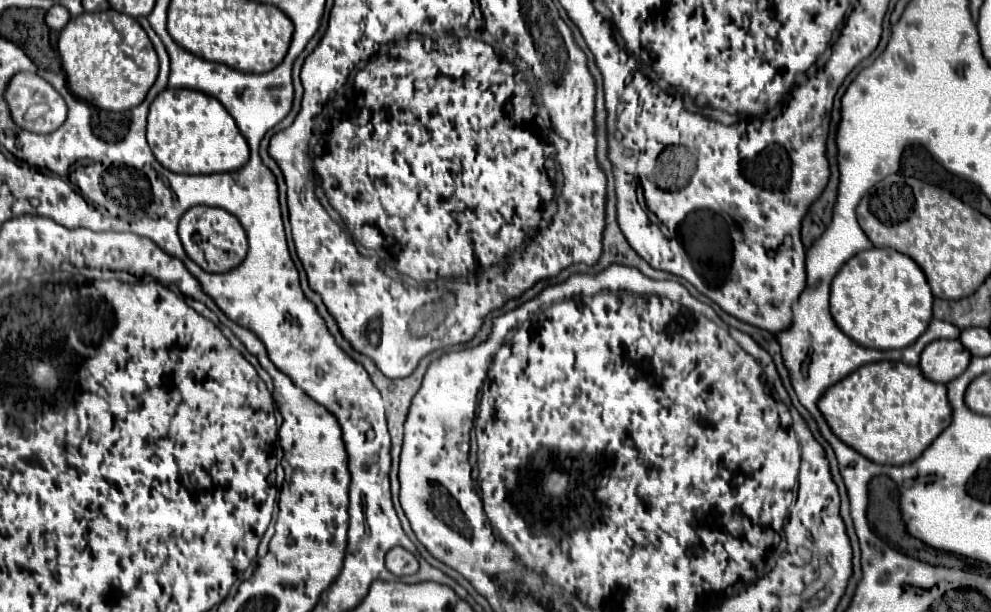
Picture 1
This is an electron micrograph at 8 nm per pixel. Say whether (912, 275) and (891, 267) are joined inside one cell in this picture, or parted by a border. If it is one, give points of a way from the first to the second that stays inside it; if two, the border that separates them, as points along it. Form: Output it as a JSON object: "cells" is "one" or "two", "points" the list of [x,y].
{"cells":"one","points":[[909,269],[896,262]]}

